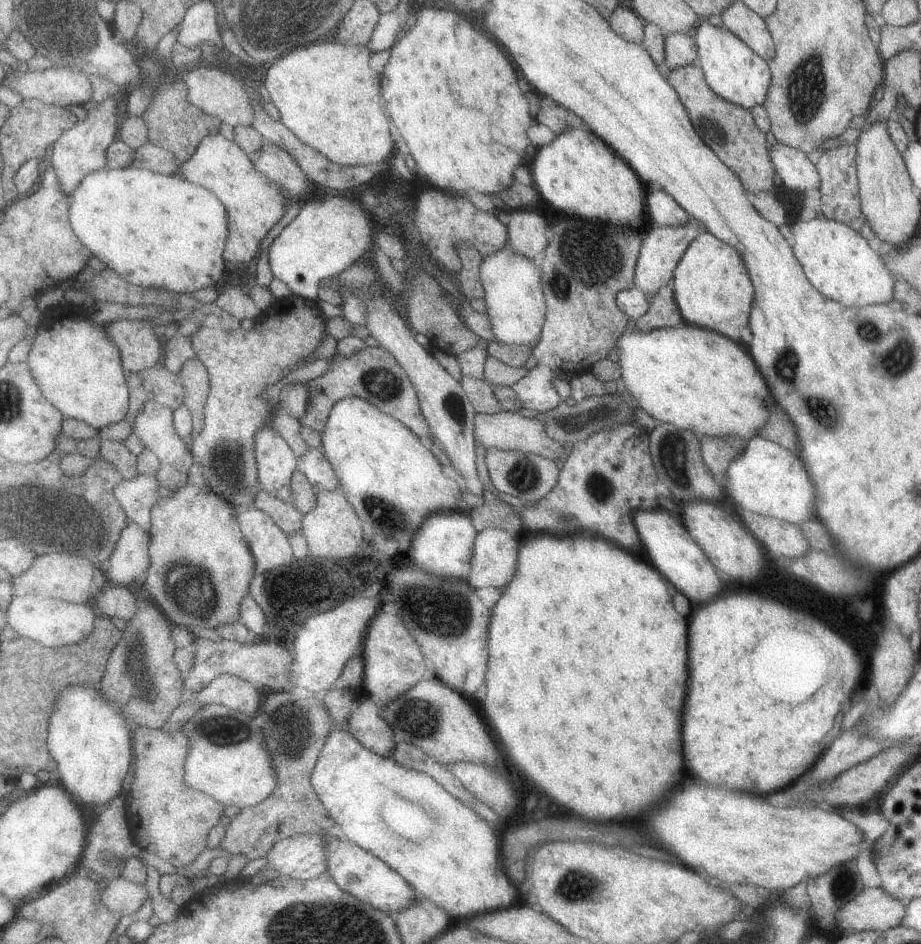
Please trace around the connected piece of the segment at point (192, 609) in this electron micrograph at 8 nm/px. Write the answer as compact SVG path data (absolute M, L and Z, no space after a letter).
M185 486L173 498L153 508L153 566L149 568L145 590L173 626L197 634L201 628L219 630L241 622L241 604L251 596L257 560L237 518L239 512L223 504L223 498L211 496L211 488L207 486Z

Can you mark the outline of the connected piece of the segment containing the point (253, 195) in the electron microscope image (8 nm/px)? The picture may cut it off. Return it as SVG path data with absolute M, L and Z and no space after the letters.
M207 136L197 148L195 156L181 166L181 176L197 182L209 190L213 190L231 214L231 238L227 244L225 258L233 264L249 264L261 250L263 238L271 232L271 228L285 216L289 196L283 192L279 184L267 178L255 164L255 158L237 144L227 140L225 136Z

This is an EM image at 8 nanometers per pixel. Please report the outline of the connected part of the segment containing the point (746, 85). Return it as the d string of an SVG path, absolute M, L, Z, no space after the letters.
M701 20L691 34L697 46L697 64L701 66L709 88L739 108L751 110L755 106L763 106L767 90L771 86L771 70L767 62L759 58L751 48L747 48L733 32L727 28L715 28L707 20Z

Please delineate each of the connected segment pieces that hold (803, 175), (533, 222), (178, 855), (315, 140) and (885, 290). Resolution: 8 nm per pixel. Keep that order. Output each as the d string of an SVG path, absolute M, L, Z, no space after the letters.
M775 144L769 148L769 156L773 162L773 168L777 172L777 182L785 186L785 190L793 192L807 192L807 190L819 190L821 178L815 168L807 160L807 154L783 144Z
M519 210L511 214L511 220L507 224L509 232L509 248L515 254L527 256L529 260L535 260L537 266L543 266L545 252L549 250L549 238L547 238L547 218L539 214L537 210Z
M133 728L133 750L137 758L135 782L131 786L131 820L137 842L151 854L163 858L177 870L185 870L207 848L209 832L217 824L225 824L225 804L207 792L199 792L185 782L185 762L189 760L191 740L183 728L175 732Z
M317 42L285 54L265 70L263 82L271 100L281 108L283 122L307 144L341 166L371 166L387 160L395 148L391 124L383 110L379 76L369 64L369 46Z
M823 216L791 224L793 254L803 266L811 286L829 300L847 308L865 308L873 304L893 304L895 278L879 252L871 250L867 240L847 224Z

